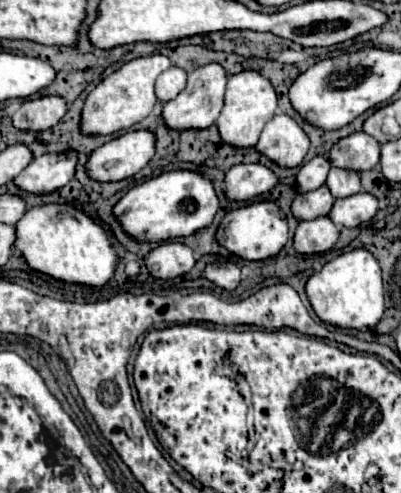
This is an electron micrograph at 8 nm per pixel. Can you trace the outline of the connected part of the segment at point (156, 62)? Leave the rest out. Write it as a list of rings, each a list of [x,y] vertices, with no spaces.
[[[152,54],[152,56],[134,58],[126,62],[122,68],[118,68],[116,72],[112,72],[88,94],[82,110],[82,132],[114,134],[118,130],[126,130],[138,124],[142,118],[150,114],[150,110],[156,104],[156,94],[154,94],[156,78],[170,66],[172,66],[172,60],[168,56]]]

